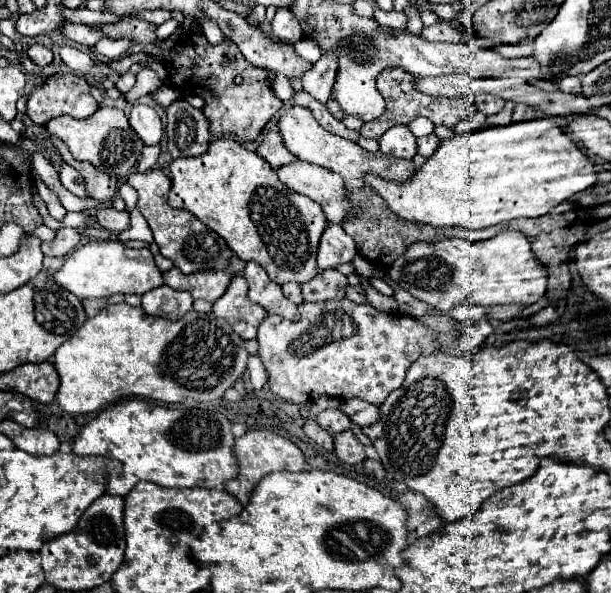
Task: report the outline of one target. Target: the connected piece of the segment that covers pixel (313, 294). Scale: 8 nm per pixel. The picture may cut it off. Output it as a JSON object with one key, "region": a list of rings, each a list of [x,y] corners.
{"region":[[[319,270],[315,278],[301,284],[301,294],[305,302],[341,300],[345,296],[347,276],[337,270]]]}

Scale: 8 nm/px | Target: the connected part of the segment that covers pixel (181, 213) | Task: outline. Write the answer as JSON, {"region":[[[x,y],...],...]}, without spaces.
{"region":[[[151,170],[145,174],[131,174],[127,180],[139,194],[137,208],[149,222],[149,228],[153,232],[153,238],[159,246],[159,252],[169,258],[175,268],[179,268],[183,274],[203,272],[203,270],[227,270],[229,260],[233,256],[233,250],[227,246],[227,242],[217,236],[211,228],[207,228],[203,222],[199,222],[193,214],[185,210],[175,210],[167,204],[167,194],[171,188],[171,180],[161,170]]]}

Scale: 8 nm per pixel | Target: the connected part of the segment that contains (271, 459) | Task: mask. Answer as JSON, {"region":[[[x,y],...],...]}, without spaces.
{"region":[[[251,430],[247,434],[243,434],[241,438],[235,440],[235,454],[237,454],[237,460],[239,460],[239,476],[235,480],[229,480],[225,484],[227,492],[233,494],[243,506],[249,504],[249,498],[255,490],[255,486],[259,484],[261,478],[265,478],[267,474],[271,472],[277,472],[277,470],[289,470],[289,472],[301,472],[307,468],[307,462],[305,462],[305,456],[303,452],[287,438],[275,434],[275,432],[269,432],[269,430]]]}

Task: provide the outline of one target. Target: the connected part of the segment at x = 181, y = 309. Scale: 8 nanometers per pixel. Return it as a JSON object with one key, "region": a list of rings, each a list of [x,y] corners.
{"region":[[[159,286],[159,288],[153,288],[153,290],[143,294],[141,306],[151,316],[179,320],[191,310],[193,298],[189,292],[173,290],[171,286]]]}

